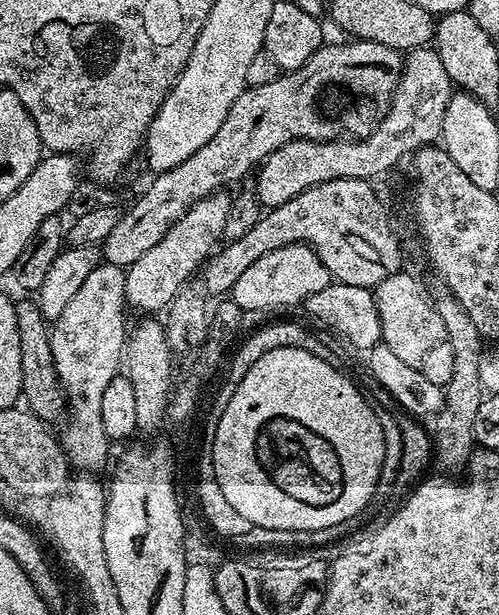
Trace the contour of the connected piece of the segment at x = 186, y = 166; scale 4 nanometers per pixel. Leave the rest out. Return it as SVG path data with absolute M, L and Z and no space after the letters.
M348 41L337 47L321 45L317 51L296 71L282 73L270 85L248 87L241 93L234 105L230 105L230 113L226 113L226 121L218 125L218 133L202 145L186 161L182 161L174 169L161 171L148 187L148 195L144 195L132 208L123 212L118 225L102 242L103 262L112 263L116 267L128 268L138 261L182 217L196 204L199 199L217 194L227 183L239 184L245 177L251 176L260 164L268 158L274 149L286 145L295 139L339 139L347 137L359 141L370 137L376 126L386 117L392 104L392 94L400 80L402 70L402 55L399 51L391 51L386 45L369 43L367 41Z

